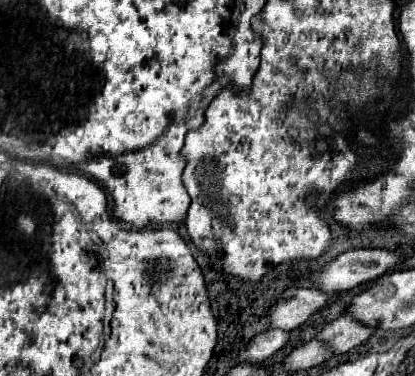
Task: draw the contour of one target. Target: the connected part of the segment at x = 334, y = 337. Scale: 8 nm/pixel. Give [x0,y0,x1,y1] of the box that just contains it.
[317,314,375,354]

